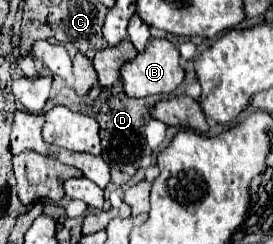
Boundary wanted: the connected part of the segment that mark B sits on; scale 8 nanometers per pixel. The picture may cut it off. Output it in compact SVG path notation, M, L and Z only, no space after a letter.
M150 39L146 51L122 67L122 87L128 97L148 97L160 93L172 93L184 81L184 69L180 67L180 53L168 39Z

